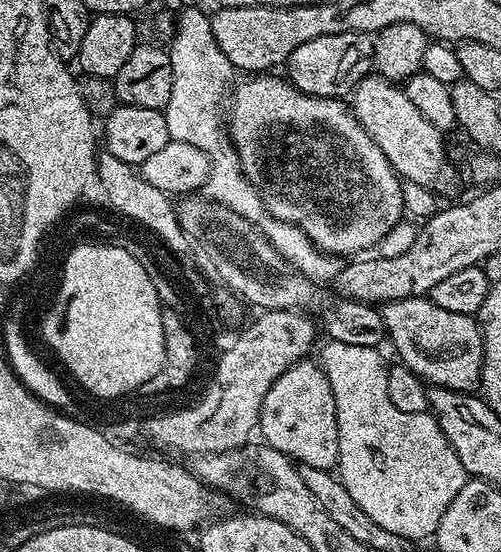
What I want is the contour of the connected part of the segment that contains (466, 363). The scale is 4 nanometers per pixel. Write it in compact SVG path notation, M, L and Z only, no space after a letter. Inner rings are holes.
M427 297L396 299L380 308L388 342L393 342L400 362L420 375L426 384L470 393L478 390L485 364L481 324L472 315L439 309Z

